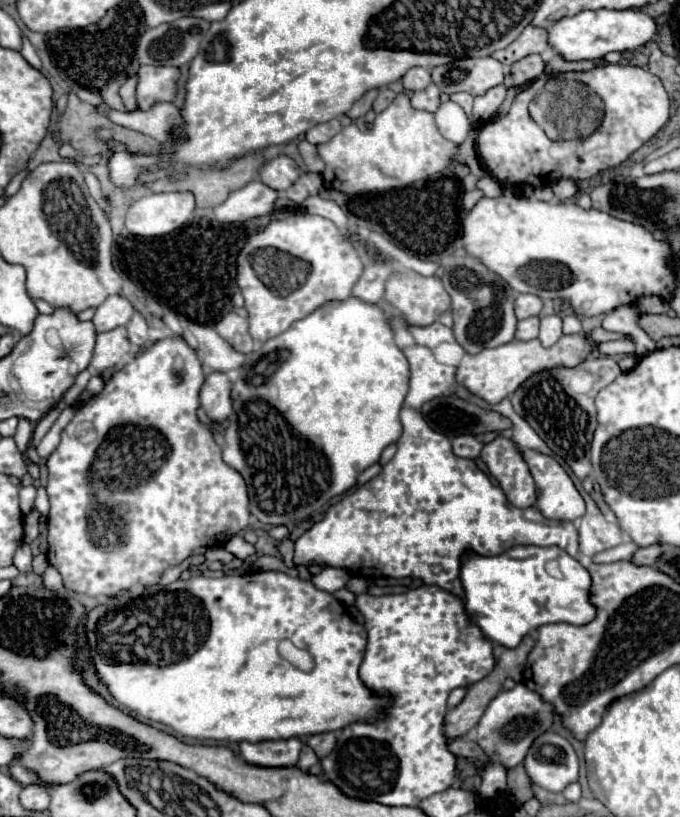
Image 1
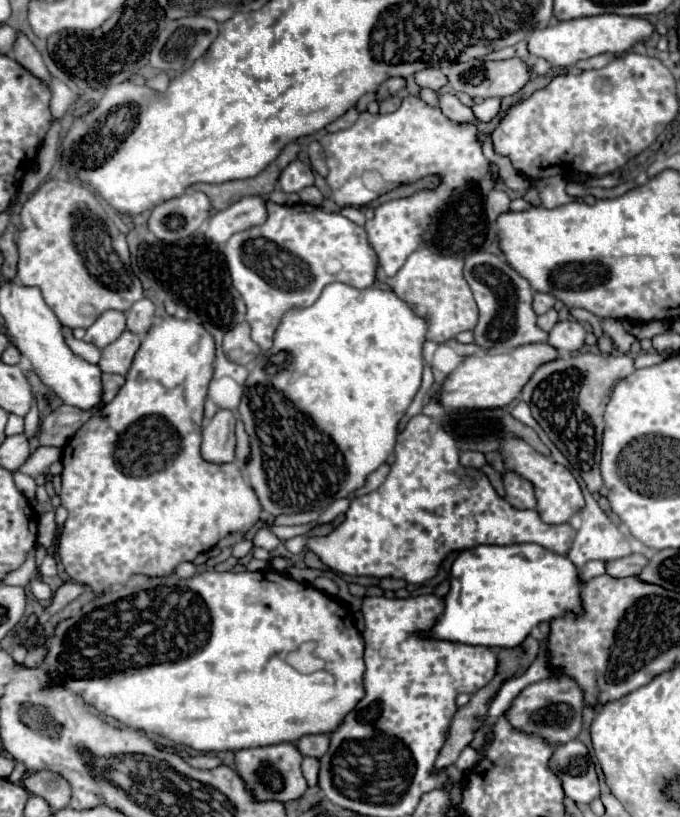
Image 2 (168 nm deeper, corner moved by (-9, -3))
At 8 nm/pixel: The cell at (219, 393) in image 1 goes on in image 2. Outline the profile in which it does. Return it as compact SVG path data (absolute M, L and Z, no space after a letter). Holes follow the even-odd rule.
M220 410L202 432L202 458L212 464L234 462L234 422L230 410Z

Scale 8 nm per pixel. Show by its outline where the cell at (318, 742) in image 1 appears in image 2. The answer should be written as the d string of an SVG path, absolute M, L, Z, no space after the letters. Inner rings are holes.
M312 734L312 736L302 736L296 742L296 748L300 750L302 756L312 756L312 758L322 758L326 754L326 748L330 746L330 738L326 734Z

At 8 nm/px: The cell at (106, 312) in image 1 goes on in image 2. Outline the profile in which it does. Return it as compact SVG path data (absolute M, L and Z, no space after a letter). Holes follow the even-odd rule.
M106 310L88 330L84 342L96 344L100 350L112 344L126 330L126 314L118 310Z

